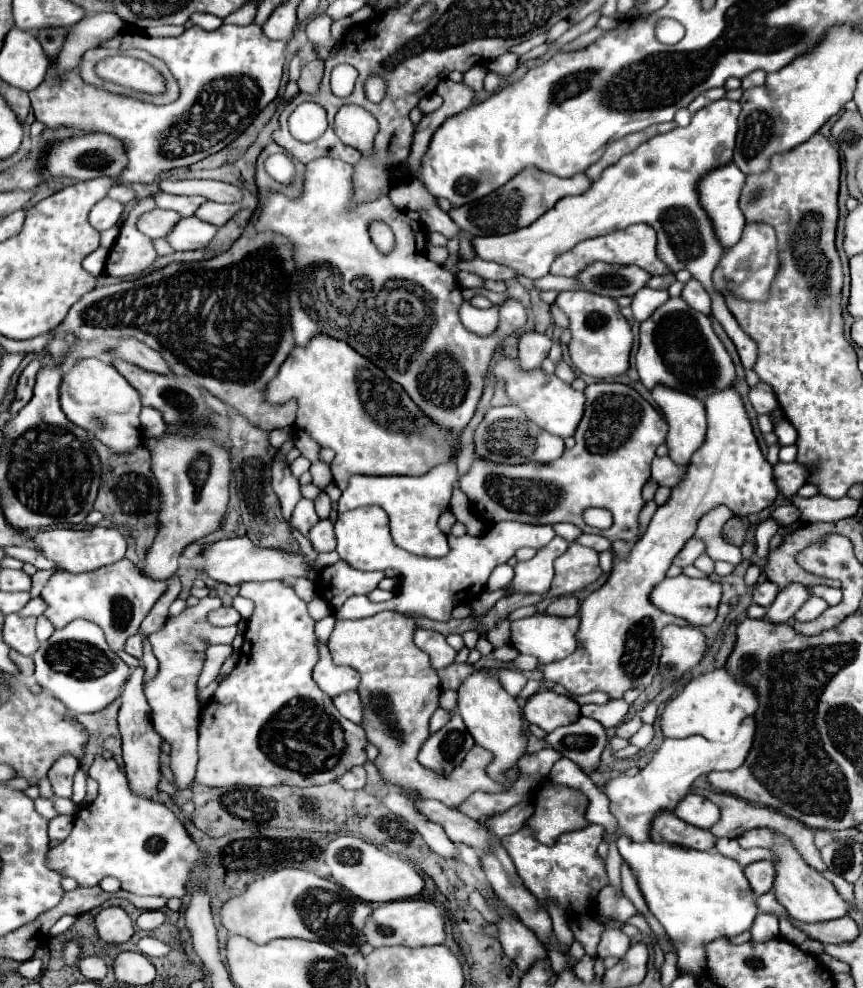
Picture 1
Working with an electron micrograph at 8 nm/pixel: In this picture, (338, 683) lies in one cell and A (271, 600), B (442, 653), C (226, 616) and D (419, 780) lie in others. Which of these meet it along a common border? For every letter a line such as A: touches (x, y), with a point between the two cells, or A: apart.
A: touches (312, 671)
B: apart
C: apart
D: touches (344, 665)

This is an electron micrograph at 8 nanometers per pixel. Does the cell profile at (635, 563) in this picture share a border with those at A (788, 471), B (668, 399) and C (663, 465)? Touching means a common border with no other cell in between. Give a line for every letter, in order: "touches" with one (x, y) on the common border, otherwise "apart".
A: touches (773, 479)
B: touches (704, 437)
C: touches (681, 478)

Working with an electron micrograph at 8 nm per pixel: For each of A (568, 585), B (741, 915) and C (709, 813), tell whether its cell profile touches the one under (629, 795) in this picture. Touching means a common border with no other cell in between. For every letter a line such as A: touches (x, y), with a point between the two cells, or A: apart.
A: apart
B: touches (632, 839)
C: touches (680, 801)

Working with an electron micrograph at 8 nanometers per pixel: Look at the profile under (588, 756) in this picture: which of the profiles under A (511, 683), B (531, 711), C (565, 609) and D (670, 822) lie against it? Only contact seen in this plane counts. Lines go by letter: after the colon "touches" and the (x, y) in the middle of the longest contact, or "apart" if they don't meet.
A: apart
B: touches (565, 725)
C: apart
D: apart

